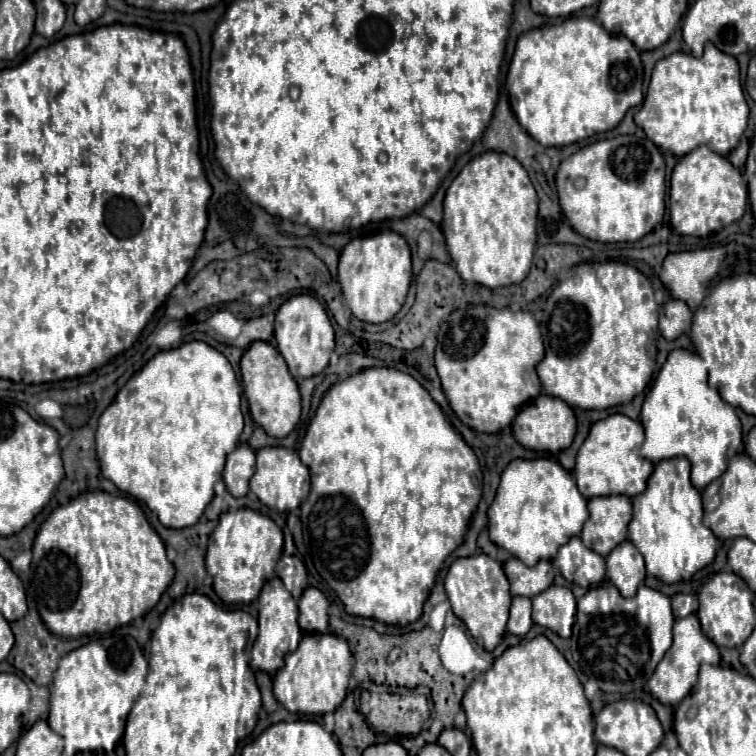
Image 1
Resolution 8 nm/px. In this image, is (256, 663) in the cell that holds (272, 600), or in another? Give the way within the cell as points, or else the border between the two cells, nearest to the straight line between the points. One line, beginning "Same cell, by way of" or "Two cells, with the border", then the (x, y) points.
Same cell, by way of (283, 611), (256, 655)

